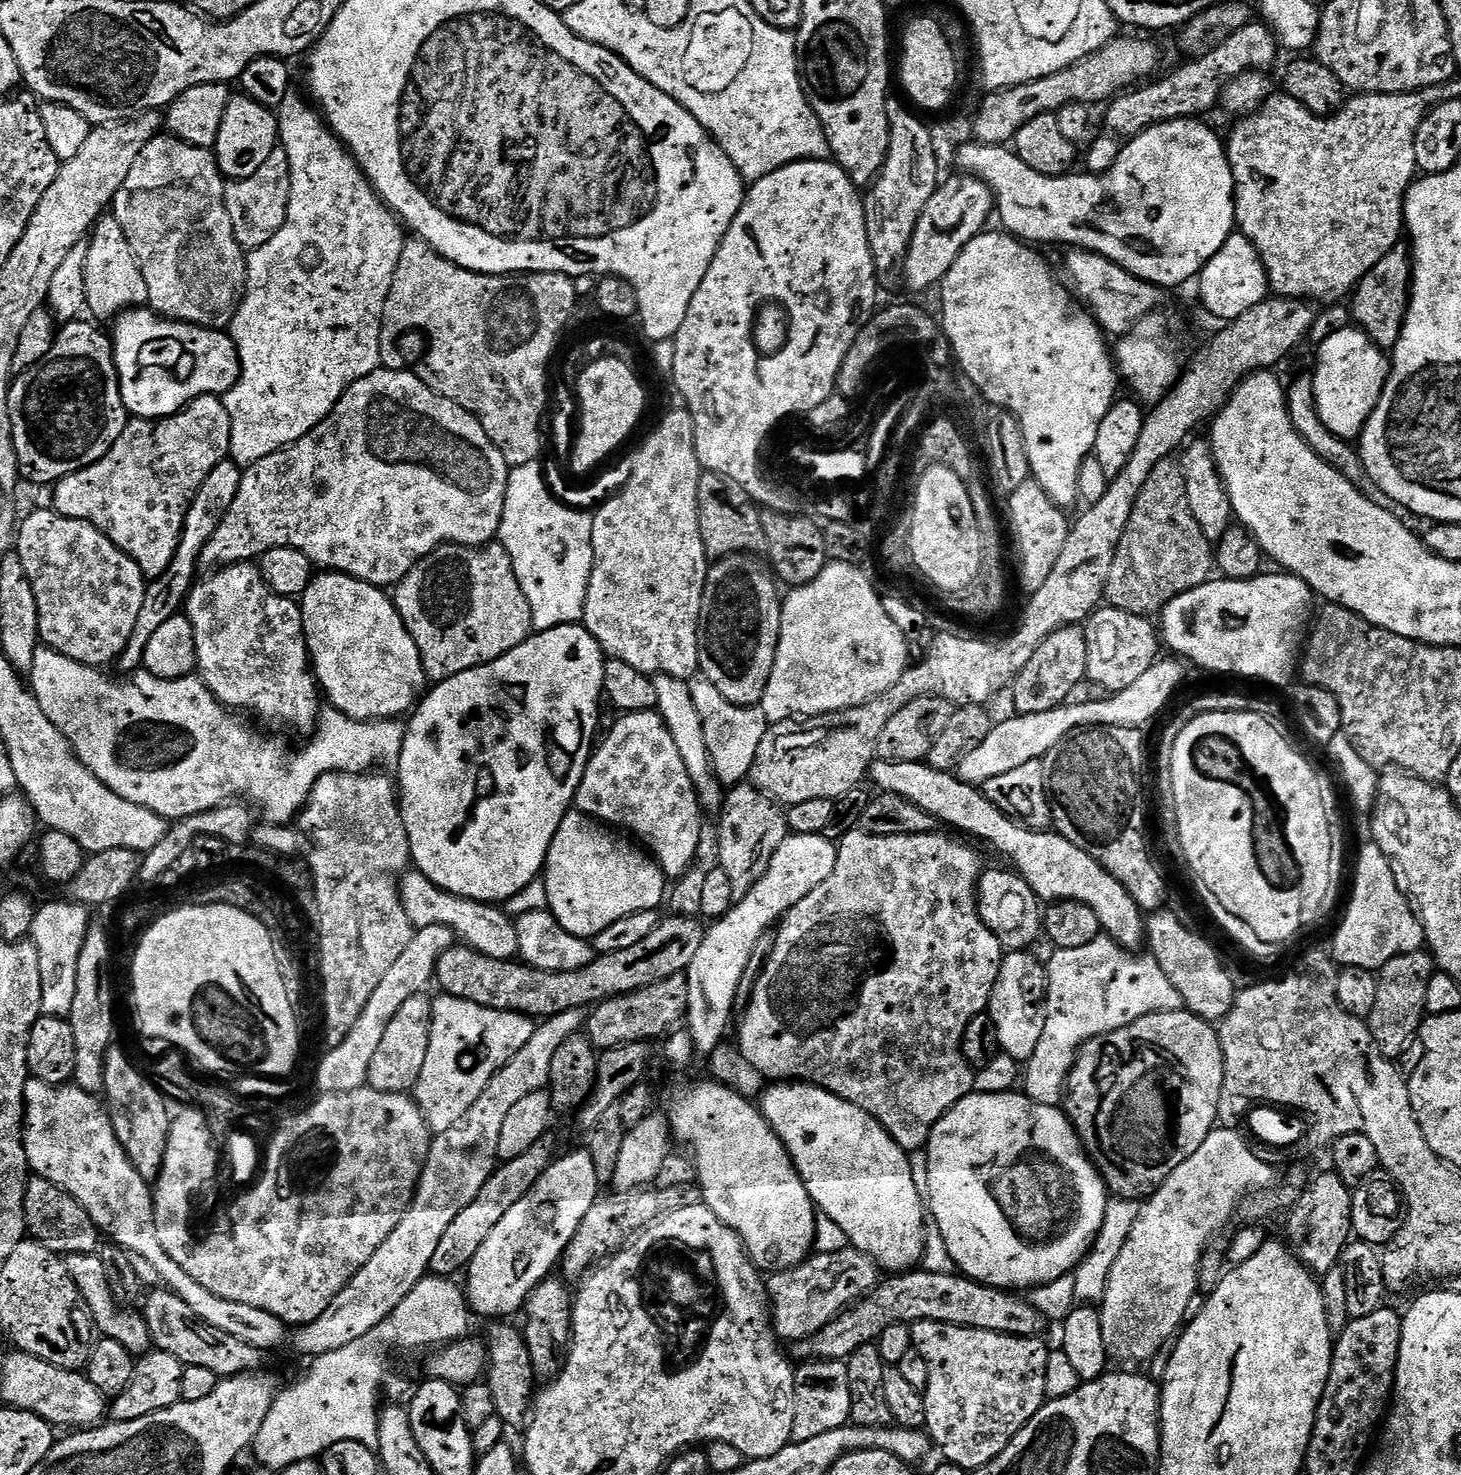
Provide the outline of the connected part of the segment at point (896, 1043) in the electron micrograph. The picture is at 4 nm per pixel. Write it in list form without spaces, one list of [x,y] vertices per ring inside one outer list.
[[[855,830],[838,840],[837,861],[830,878],[806,894],[788,912],[784,913],[774,932],[772,953],[764,962],[764,969],[756,979],[752,996],[743,1009],[738,1051],[772,1082],[803,1082],[816,1084],[833,1092],[838,1098],[858,1106],[875,1117],[909,1154],[923,1149],[932,1137],[932,1127],[962,1098],[972,1095],[976,1072],[966,1062],[960,1047],[962,1034],[973,1027],[975,1016],[984,1016],[998,982],[1000,967],[1006,949],[1000,939],[984,925],[976,905],[976,885],[980,883],[982,863],[980,856],[968,844],[952,836],[939,836],[939,831],[923,832],[917,836],[872,836]]]

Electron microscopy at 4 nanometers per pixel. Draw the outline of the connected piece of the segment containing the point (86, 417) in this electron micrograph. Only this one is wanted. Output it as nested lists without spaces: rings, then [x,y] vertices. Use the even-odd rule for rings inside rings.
[[[68,322],[57,331],[53,348],[40,362],[12,381],[10,422],[14,426],[14,450],[18,454],[20,475],[32,484],[55,485],[56,481],[101,460],[118,442],[130,413],[124,408],[120,379],[112,342],[95,328],[97,325]]]

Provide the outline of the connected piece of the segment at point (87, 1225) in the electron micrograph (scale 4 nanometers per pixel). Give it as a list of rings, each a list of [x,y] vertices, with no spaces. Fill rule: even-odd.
[[[33,1175],[26,1186],[24,1223],[31,1239],[39,1240],[52,1252],[65,1258],[95,1253],[102,1244],[102,1233],[87,1210],[69,1192],[38,1175]]]

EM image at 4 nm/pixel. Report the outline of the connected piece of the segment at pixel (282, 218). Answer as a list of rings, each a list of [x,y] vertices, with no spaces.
[[[276,147],[274,154],[270,154],[263,166],[256,173],[250,174],[250,178],[225,183],[224,201],[241,248],[251,250],[266,246],[266,242],[270,242],[270,238],[282,230],[288,217],[290,158],[286,158],[286,150]]]

